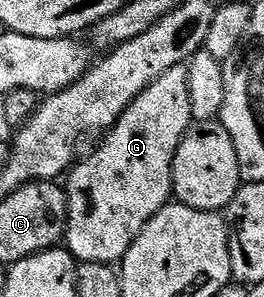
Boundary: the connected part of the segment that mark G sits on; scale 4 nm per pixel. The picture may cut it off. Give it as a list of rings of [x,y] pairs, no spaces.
[[[187,66],[170,69],[170,73],[162,73],[158,81],[150,84],[144,92],[134,100],[130,106],[120,114],[120,120],[103,136],[104,144],[89,157],[88,160],[77,162],[72,170],[67,172],[66,194],[68,197],[68,230],[66,232],[66,250],[80,263],[107,263],[116,265],[124,258],[124,254],[130,249],[130,245],[142,233],[142,229],[152,218],[154,218],[164,207],[167,207],[172,194],[172,166],[176,150],[184,135],[193,126],[194,120],[190,113],[190,89],[188,88],[188,68]]]

